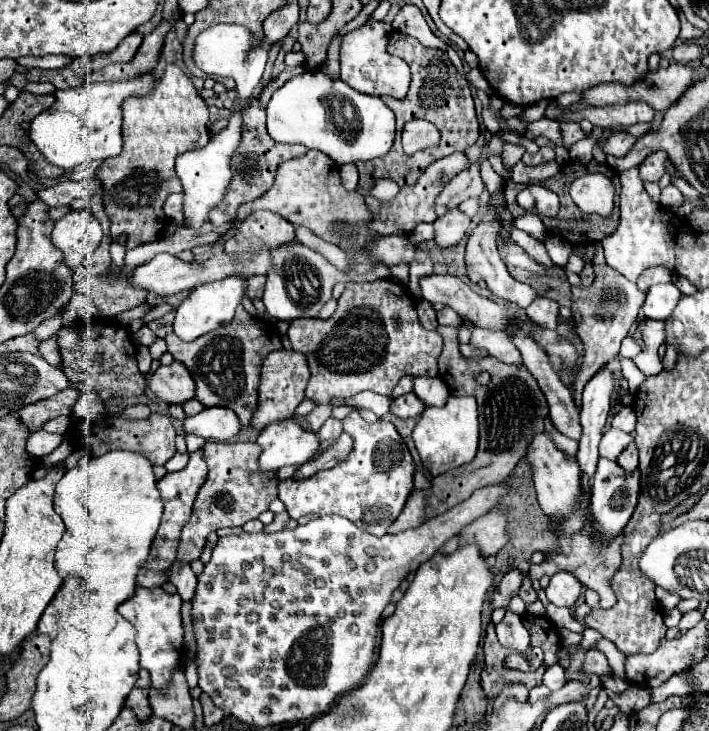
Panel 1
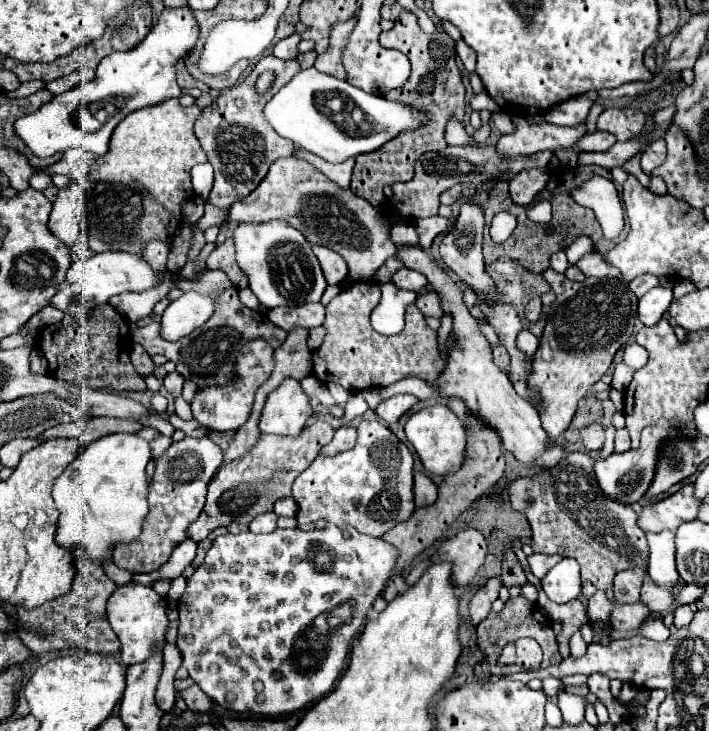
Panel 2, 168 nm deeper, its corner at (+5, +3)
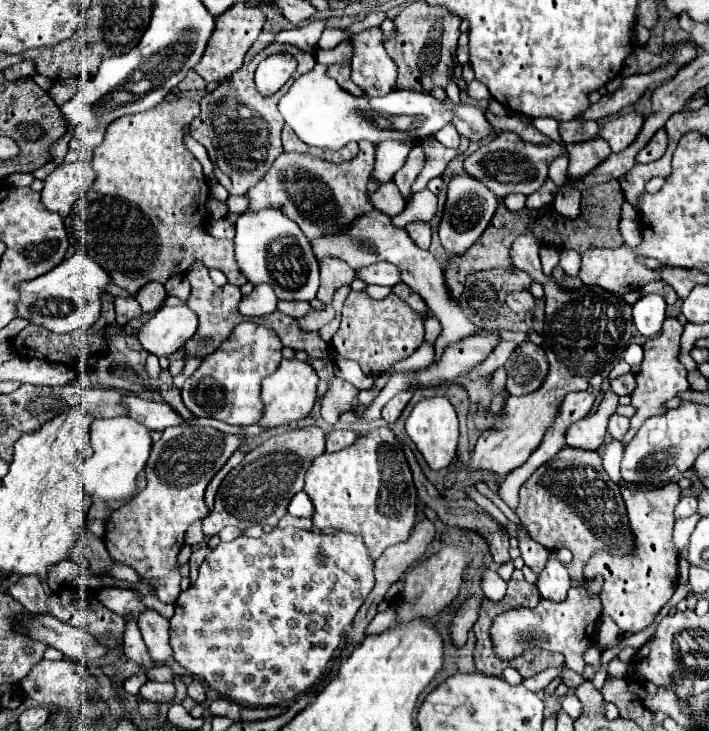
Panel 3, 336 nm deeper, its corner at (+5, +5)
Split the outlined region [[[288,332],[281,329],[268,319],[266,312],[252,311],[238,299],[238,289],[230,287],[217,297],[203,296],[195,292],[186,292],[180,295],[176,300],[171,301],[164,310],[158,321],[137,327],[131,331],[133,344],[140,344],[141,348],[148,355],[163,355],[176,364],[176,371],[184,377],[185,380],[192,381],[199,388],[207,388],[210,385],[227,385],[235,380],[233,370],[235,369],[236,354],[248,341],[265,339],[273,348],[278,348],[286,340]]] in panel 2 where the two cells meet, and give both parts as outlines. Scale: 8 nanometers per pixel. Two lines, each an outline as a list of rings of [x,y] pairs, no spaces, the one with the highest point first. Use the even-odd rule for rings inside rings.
[[[230,287],[215,301],[214,313],[200,328],[194,329],[191,335],[183,337],[176,342],[163,340],[159,334],[160,324],[158,321],[137,327],[131,331],[133,344],[140,344],[148,355],[163,355],[176,364],[176,371],[185,380],[192,381],[199,388],[207,388],[210,385],[227,385],[235,380],[236,354],[248,341],[265,339],[273,348],[278,348],[288,332],[281,329],[268,319],[266,312],[252,311],[238,299],[238,289]]]
[[[186,292],[171,301],[158,319],[160,337],[168,342],[176,342],[191,335],[194,329],[204,325],[214,313],[217,298],[217,295],[203,296]]]

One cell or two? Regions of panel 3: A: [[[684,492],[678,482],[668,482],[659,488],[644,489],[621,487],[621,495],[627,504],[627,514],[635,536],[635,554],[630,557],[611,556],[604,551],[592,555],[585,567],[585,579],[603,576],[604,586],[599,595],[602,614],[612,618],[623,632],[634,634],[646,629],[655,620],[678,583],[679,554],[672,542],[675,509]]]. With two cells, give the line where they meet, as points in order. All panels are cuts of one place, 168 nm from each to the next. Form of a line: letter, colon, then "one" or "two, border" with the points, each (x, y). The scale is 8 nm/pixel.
A: one

